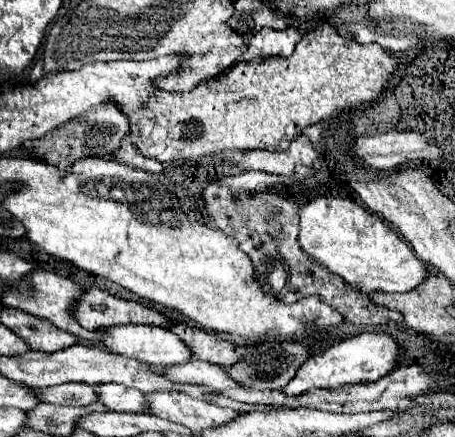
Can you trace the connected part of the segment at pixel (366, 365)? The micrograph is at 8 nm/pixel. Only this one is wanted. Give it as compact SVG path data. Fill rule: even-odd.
M363 333L337 341L323 353L307 359L295 377L281 389L285 395L299 397L311 389L339 389L343 385L373 383L397 367L397 343L393 337L383 333Z

